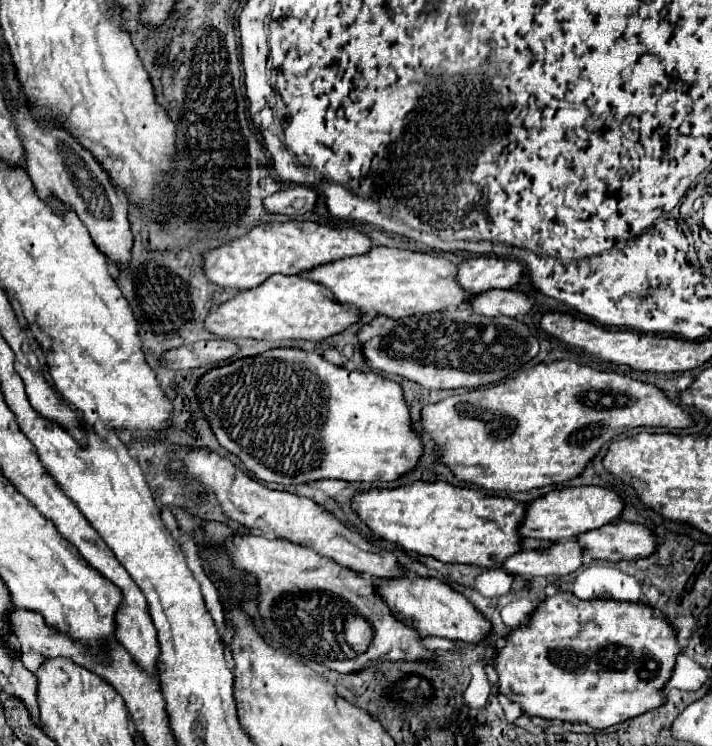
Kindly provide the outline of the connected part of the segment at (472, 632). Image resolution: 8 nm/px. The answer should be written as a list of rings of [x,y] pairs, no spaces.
[[[393,578],[375,580],[377,594],[385,600],[391,612],[409,626],[415,626],[423,636],[439,636],[465,644],[479,644],[491,634],[491,622],[459,592],[437,578]]]

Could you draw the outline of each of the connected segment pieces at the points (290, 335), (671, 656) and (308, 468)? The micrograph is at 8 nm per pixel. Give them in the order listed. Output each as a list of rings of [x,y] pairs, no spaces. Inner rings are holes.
[[[271,276],[265,284],[239,292],[233,300],[219,306],[207,320],[207,328],[221,338],[257,338],[257,340],[311,340],[321,342],[341,334],[361,320],[361,310],[339,304],[333,294],[301,276]],[[215,320],[215,322],[211,322]],[[217,328],[217,330],[215,330]]]
[[[557,592],[555,596],[543,600],[539,604],[539,608],[531,614],[531,624],[513,630],[507,636],[507,644],[503,650],[497,652],[495,656],[495,672],[497,672],[497,690],[505,696],[509,696],[513,702],[521,704],[523,712],[527,716],[539,716],[545,720],[561,720],[561,722],[585,722],[591,728],[597,730],[605,730],[613,724],[625,722],[629,718],[641,716],[653,708],[659,708],[661,704],[665,704],[665,696],[663,696],[663,688],[671,678],[673,666],[677,656],[681,654],[681,646],[677,642],[677,632],[675,628],[665,620],[665,618],[657,618],[653,614],[653,608],[647,608],[643,604],[629,604],[629,602],[613,602],[613,600],[579,600],[577,596],[573,596],[571,592]]]
[[[275,348],[209,370],[197,396],[221,446],[239,456],[255,478],[277,484],[307,484],[325,478],[347,482],[395,482],[423,456],[423,440],[411,428],[405,394],[395,380],[375,372],[349,372],[315,352]]]

